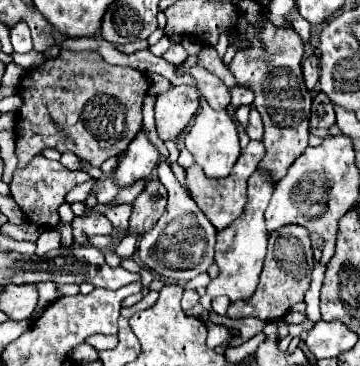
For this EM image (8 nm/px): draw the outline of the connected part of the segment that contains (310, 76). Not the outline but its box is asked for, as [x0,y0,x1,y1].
[303,54,319,90]

